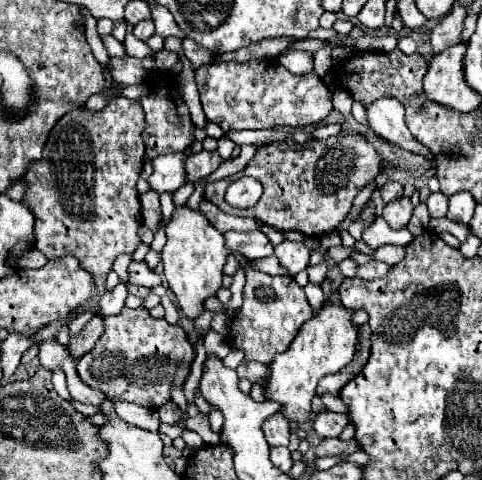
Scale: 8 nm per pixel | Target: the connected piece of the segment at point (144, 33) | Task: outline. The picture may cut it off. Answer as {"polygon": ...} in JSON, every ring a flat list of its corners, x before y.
{"polygon":[[147,20,147,22,139,22,137,26,133,26,133,36,139,38,139,40,147,40,149,36,155,34,155,26,153,26,153,20]]}

